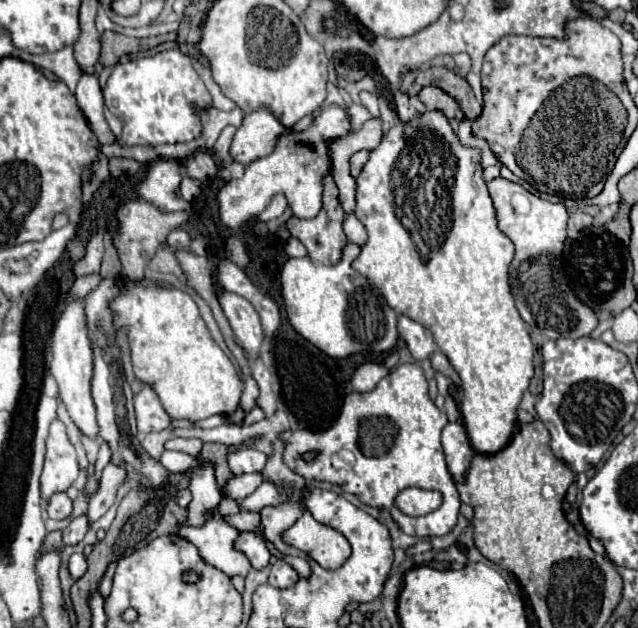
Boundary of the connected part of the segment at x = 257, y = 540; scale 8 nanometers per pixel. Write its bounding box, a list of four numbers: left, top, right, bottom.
[235,527,271,569]

